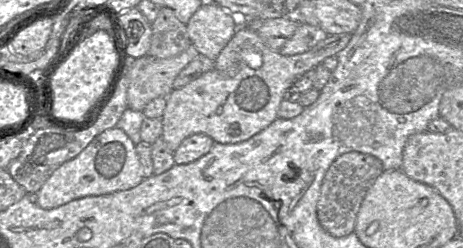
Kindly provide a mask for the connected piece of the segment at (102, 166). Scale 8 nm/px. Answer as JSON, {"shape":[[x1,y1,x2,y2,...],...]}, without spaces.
{"shape":[[114,127,97,135,76,157,62,163,32,196,41,208,52,209,78,198,128,190,144,179,136,145,122,129]]}

